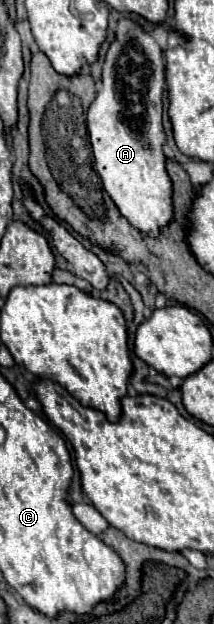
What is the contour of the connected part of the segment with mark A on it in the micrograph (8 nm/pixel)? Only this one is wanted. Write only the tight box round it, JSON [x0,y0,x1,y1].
[86,19,174,237]

